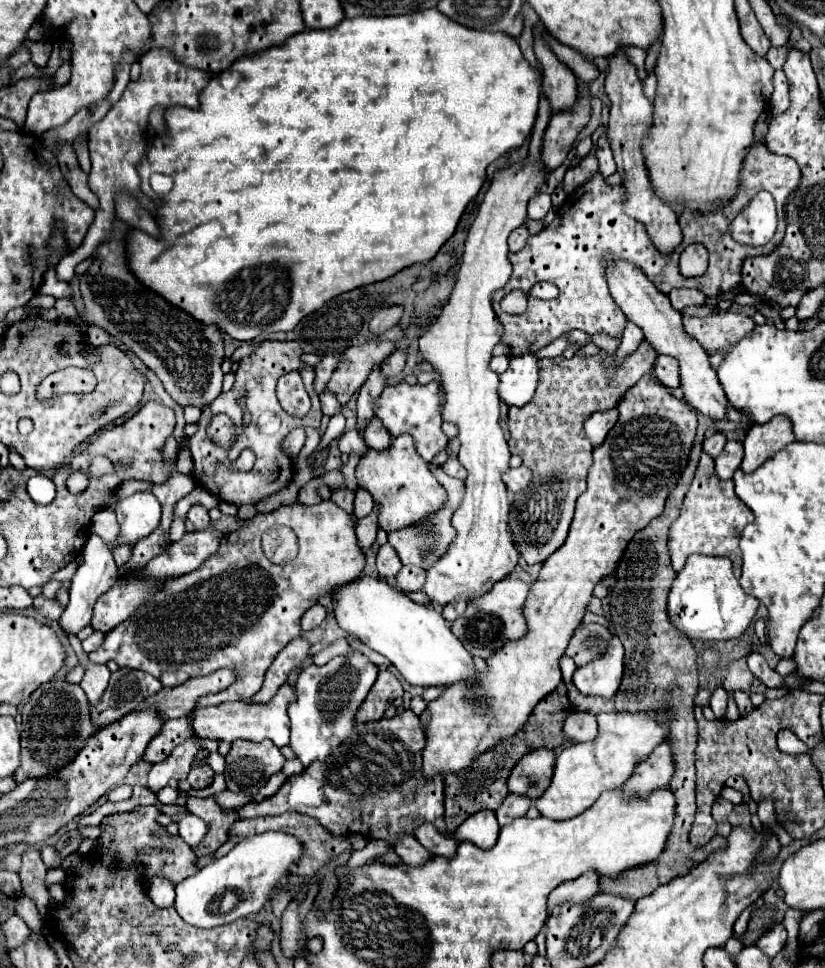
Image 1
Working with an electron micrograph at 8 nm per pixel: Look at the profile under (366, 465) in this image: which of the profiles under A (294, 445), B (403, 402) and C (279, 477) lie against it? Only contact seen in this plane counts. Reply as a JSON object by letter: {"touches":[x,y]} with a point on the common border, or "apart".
{"A":"apart","B":{"touches":[415,445]},"C":"apart"}

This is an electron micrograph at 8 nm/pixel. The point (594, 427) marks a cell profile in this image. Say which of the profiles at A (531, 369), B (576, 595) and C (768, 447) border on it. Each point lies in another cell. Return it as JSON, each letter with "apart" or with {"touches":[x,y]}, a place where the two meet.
{"A":"apart","B":{"touches":[610,428]},"C":"apart"}

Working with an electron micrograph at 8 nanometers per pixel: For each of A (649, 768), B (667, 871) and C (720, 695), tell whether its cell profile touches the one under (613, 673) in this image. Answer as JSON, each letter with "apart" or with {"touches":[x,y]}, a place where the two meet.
{"A":"apart","B":{"touches":[623,663]},"C":"apart"}

